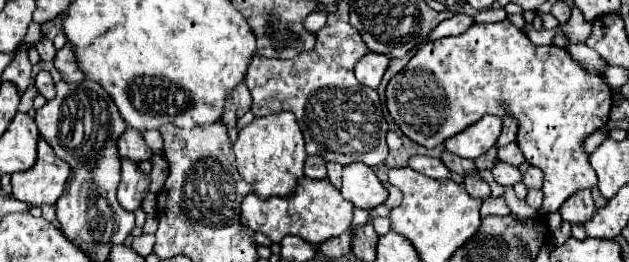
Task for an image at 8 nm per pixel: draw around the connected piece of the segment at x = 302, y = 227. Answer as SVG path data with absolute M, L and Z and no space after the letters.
M301 177L297 183L297 193L293 197L269 197L259 199L255 193L247 195L241 205L241 223L253 231L265 233L271 241L279 243L285 235L297 235L311 245L321 245L327 239L339 237L351 227L353 205L341 197L329 179L309 179Z

